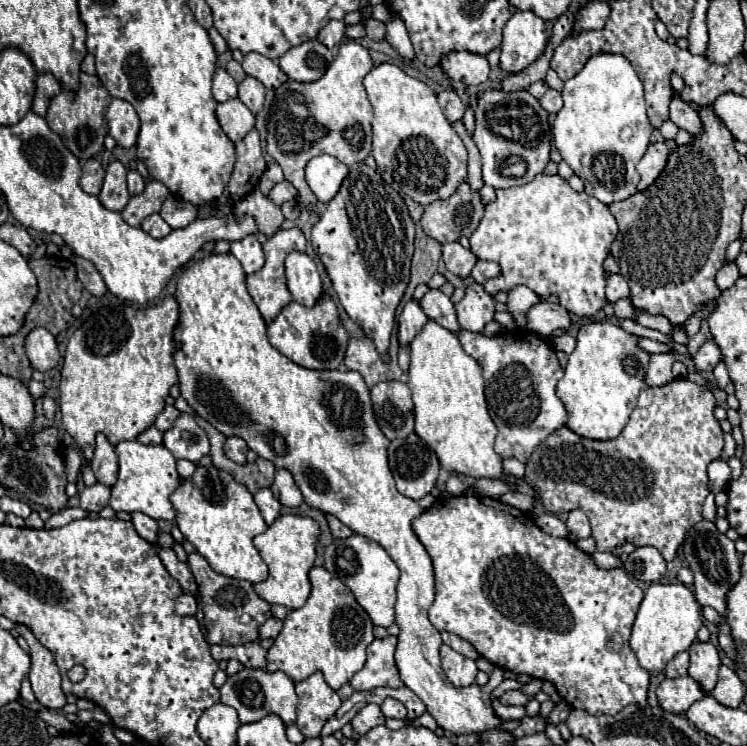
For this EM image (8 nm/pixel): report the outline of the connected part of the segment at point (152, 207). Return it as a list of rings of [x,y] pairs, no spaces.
[[[150,179],[146,183],[146,189],[140,193],[140,195],[134,195],[128,205],[124,207],[122,211],[122,217],[128,225],[132,227],[138,227],[142,223],[142,219],[146,219],[148,215],[160,211],[162,207],[162,201],[170,195],[168,187],[158,181],[158,179]]]

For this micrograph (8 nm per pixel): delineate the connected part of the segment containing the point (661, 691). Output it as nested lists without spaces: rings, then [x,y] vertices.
[[[676,677],[676,679],[664,679],[656,689],[660,707],[664,711],[672,713],[684,713],[694,701],[702,699],[706,693],[700,689],[700,685],[692,677]]]

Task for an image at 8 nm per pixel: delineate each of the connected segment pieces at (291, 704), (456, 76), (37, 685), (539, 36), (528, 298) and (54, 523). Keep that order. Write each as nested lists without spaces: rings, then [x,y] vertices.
[[[244,667],[236,675],[230,675],[226,683],[220,687],[220,703],[230,705],[236,709],[240,723],[254,723],[260,721],[266,715],[280,715],[284,723],[290,723],[296,719],[296,693],[294,693],[294,681],[282,673],[282,671],[266,671],[266,669],[254,669],[254,667]]]
[[[450,51],[440,59],[442,71],[452,79],[464,85],[480,85],[488,79],[490,65],[484,55],[476,55],[470,51]]]
[[[16,625],[14,629],[30,645],[32,669],[30,669],[28,679],[32,683],[32,691],[36,695],[36,701],[48,709],[60,711],[66,705],[66,695],[60,687],[60,671],[54,663],[52,653],[34,637],[34,633],[26,625]]]
[[[516,11],[504,27],[504,41],[500,45],[500,69],[510,75],[518,73],[544,51],[548,41],[546,25],[532,11]]]
[[[524,285],[514,287],[514,289],[508,293],[508,303],[506,303],[506,307],[508,307],[508,313],[514,317],[516,327],[520,327],[520,329],[526,327],[526,313],[528,313],[528,309],[534,307],[538,301],[540,301],[540,297],[538,297],[534,291],[530,291],[528,287],[524,287]]]
[[[80,507],[65,508],[53,514],[46,522],[45,529],[62,527],[72,521],[88,517],[89,512]]]

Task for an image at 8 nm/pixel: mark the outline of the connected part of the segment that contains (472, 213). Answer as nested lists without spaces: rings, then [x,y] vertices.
[[[464,181],[454,195],[438,199],[424,209],[422,227],[426,235],[434,237],[438,243],[450,243],[458,241],[458,237],[468,237],[478,227],[482,213],[484,203],[480,191],[474,191]]]

